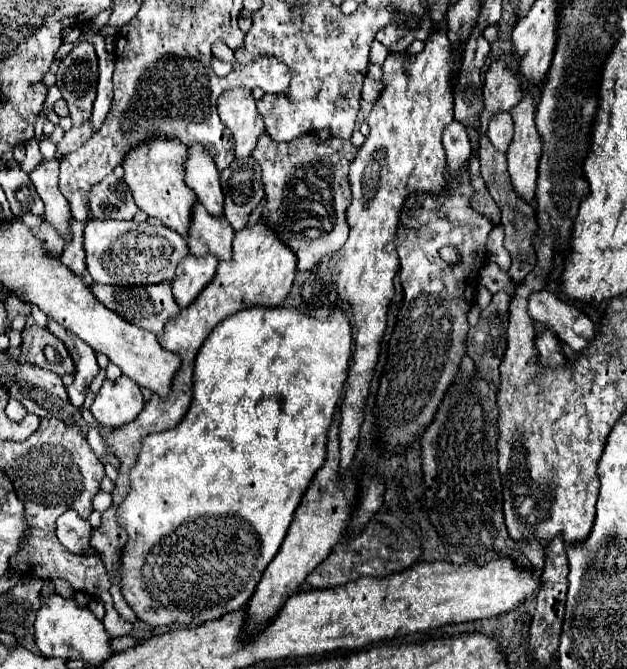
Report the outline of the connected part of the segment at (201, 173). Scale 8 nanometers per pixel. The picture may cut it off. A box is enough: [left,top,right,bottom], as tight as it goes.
[185,145,223,215]

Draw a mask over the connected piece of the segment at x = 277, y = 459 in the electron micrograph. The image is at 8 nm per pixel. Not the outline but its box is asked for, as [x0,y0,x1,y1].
[117,307,351,627]

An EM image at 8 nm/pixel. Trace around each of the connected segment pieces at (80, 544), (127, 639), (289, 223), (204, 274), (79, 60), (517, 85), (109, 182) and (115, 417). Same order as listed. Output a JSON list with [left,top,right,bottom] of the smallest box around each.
[[57,511,91,555],[111,635,139,651],[251,131,357,273],[173,255,219,309],[57,41,97,127],[479,63,521,135],[89,173,139,221],[89,375,143,429]]

